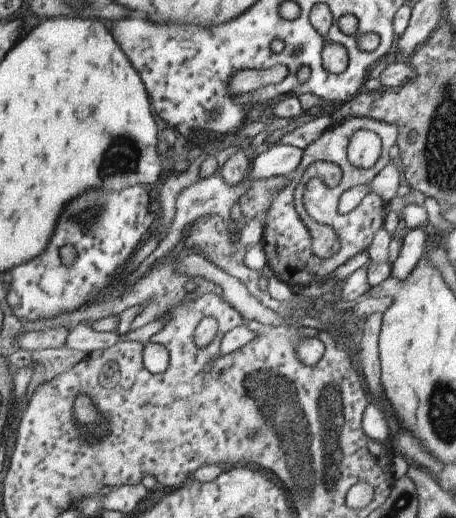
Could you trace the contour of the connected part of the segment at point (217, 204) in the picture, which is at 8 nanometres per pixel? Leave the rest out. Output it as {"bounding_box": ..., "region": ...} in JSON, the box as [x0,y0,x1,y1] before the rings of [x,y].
{"bounding_box":[150,175,249,259],"region":[[[215,175],[209,178],[199,179],[199,181],[194,184],[189,185],[187,188],[185,187],[179,192],[179,196],[177,196],[177,210],[173,224],[171,224],[171,228],[169,228],[170,231],[168,234],[165,234],[165,238],[155,246],[150,259],[165,259],[165,256],[170,252],[179,249],[179,247],[181,247],[179,241],[181,242],[181,240],[184,239],[183,230],[185,230],[191,222],[199,220],[201,216],[219,214],[223,219],[226,219],[233,205],[239,203],[241,196],[247,192],[247,188],[249,188],[247,182],[241,181],[237,186],[229,186],[229,184],[225,184],[225,181],[221,177]]]}

